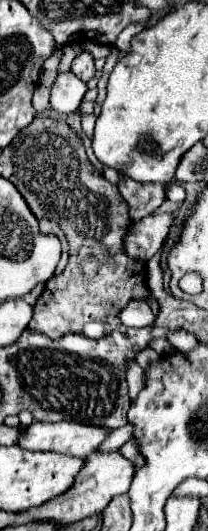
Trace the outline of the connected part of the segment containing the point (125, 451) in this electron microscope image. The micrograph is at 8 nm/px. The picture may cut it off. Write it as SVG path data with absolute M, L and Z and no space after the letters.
M135 438L129 440L127 444L123 444L119 450L121 450L121 454L123 454L125 458L133 460L135 468L141 468L141 466L143 466L143 456L141 456L141 452L139 452L139 444L137 444Z

